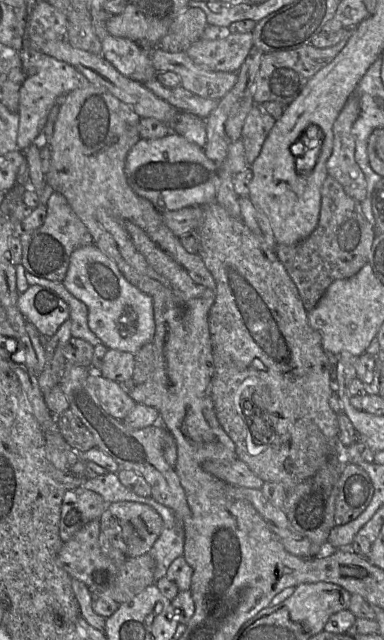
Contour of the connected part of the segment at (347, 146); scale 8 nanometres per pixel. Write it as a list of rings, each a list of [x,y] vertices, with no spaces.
[[[352,94],[333,125],[333,148],[327,160],[328,176],[338,181],[345,193],[358,202],[366,197],[367,182],[355,161],[352,127],[360,114],[360,96]]]

